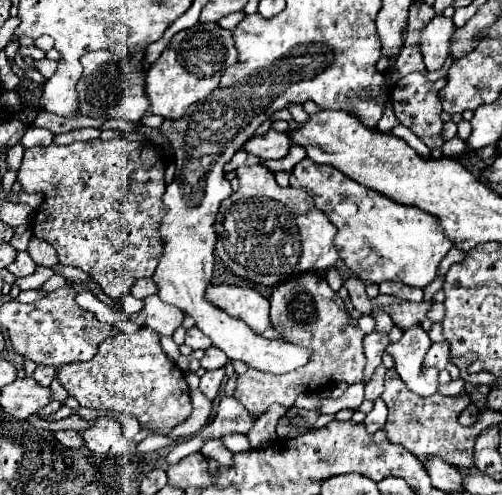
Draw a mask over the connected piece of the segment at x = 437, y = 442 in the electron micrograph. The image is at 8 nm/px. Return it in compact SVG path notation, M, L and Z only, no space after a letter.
M394 369L386 371L386 389L382 393L382 399L388 407L388 421L386 421L386 435L392 443L404 445L410 453L414 453L420 461L424 455L440 455L444 461L448 461L454 467L474 467L472 453L474 453L474 439L480 433L480 429L462 427L458 423L458 415L462 409L466 409L472 401L468 395L462 397L444 397L440 393L430 397L420 397L408 391L404 383L400 383L400 377Z

